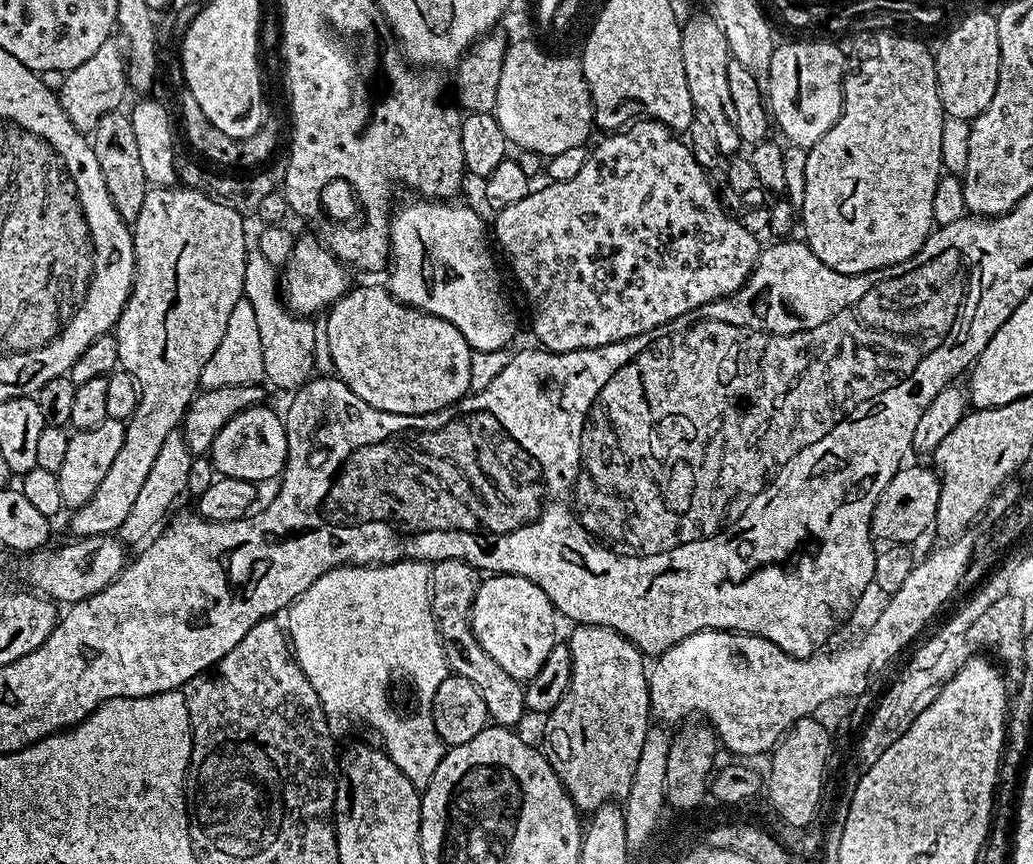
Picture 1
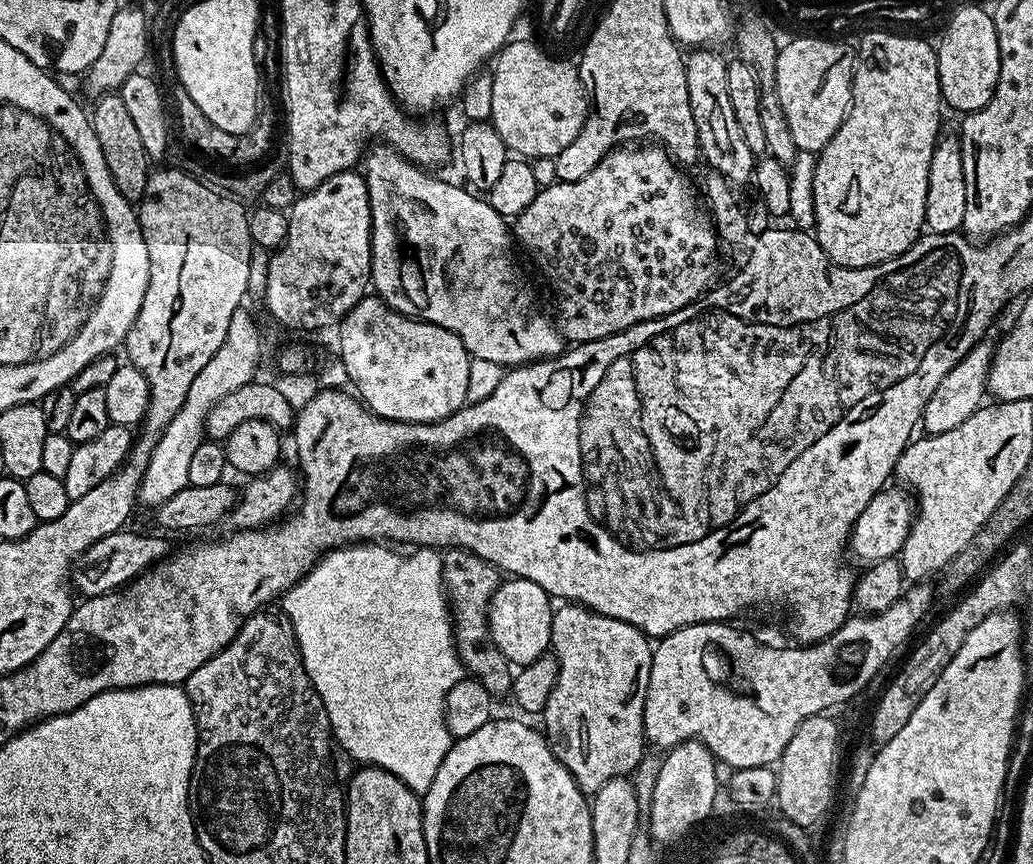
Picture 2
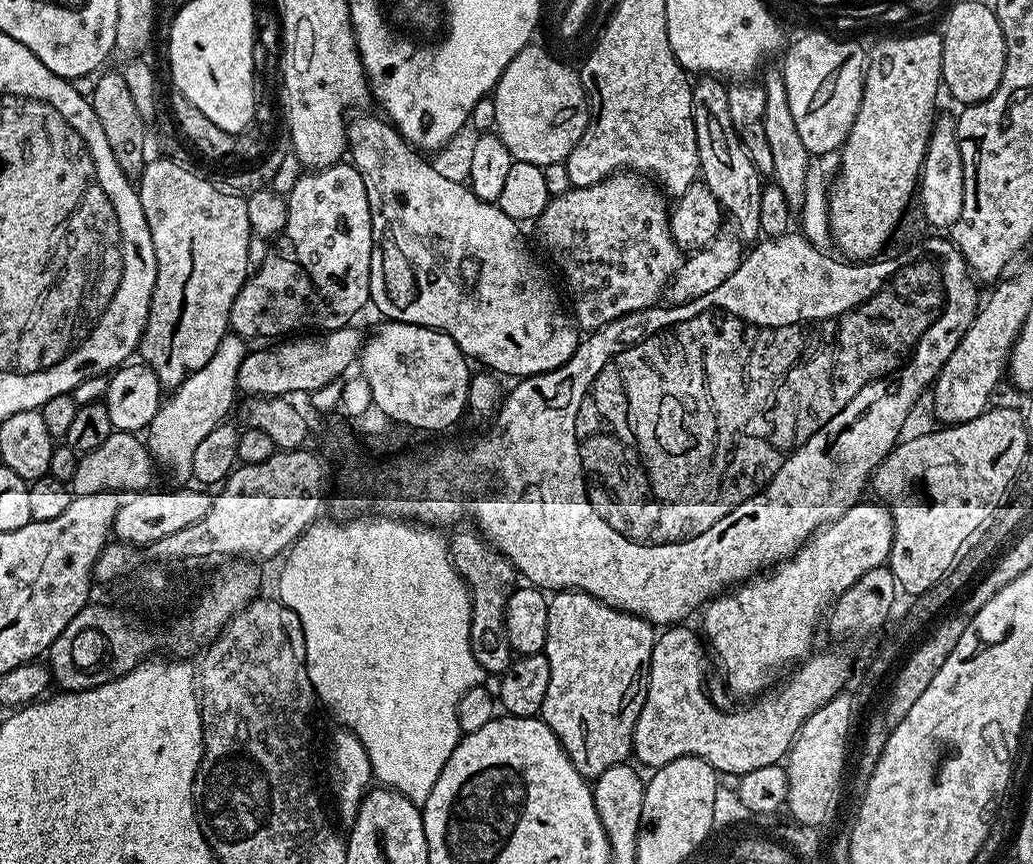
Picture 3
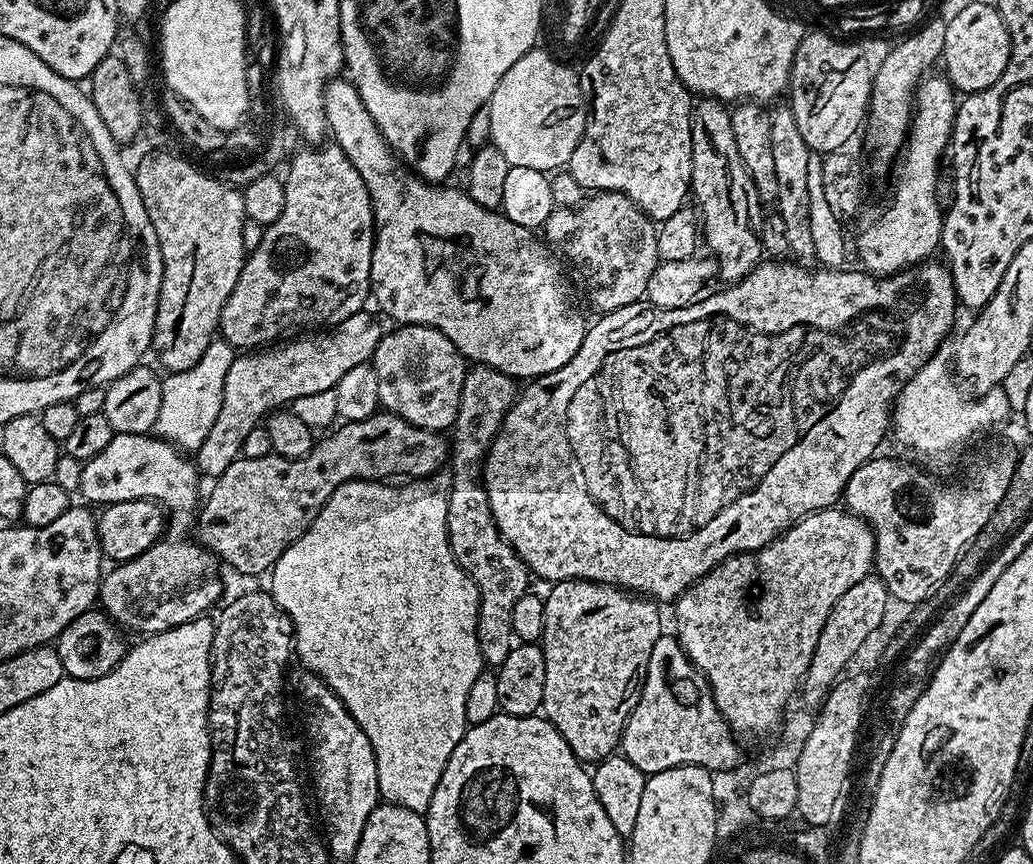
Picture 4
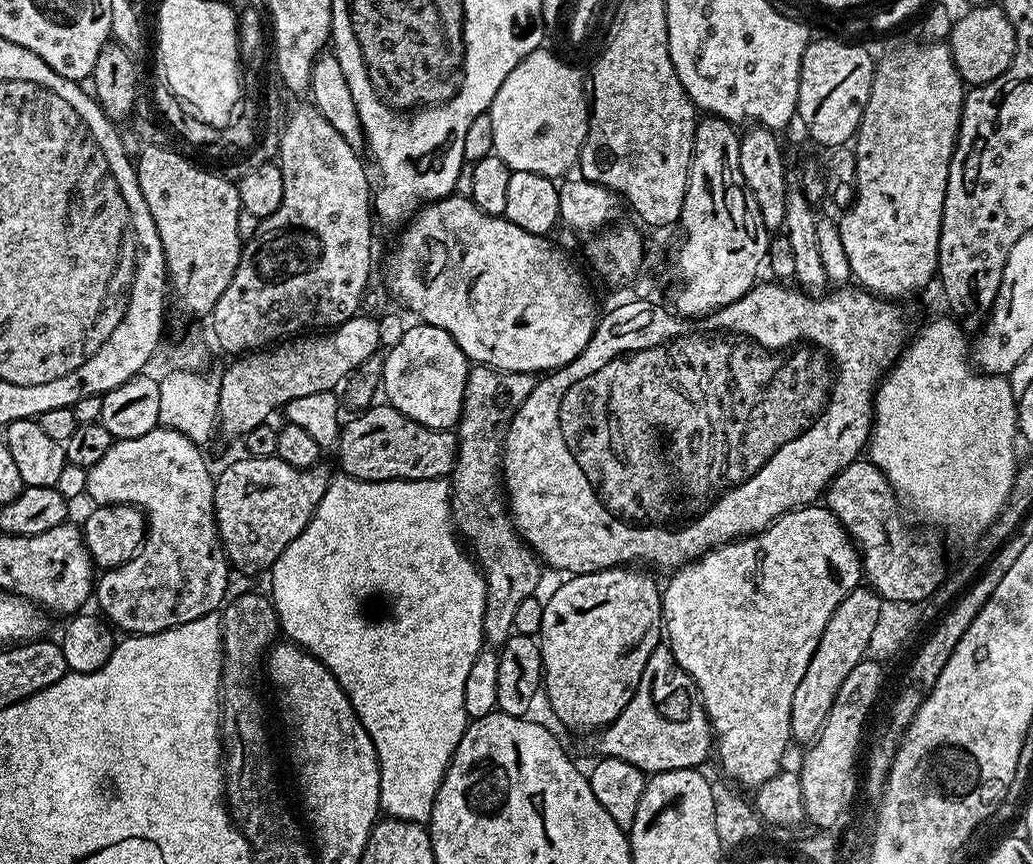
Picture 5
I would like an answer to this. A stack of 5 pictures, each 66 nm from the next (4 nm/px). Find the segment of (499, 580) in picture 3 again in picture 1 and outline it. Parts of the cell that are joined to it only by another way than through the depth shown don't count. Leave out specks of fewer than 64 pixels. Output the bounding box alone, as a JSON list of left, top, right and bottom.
[428,560,524,726]

